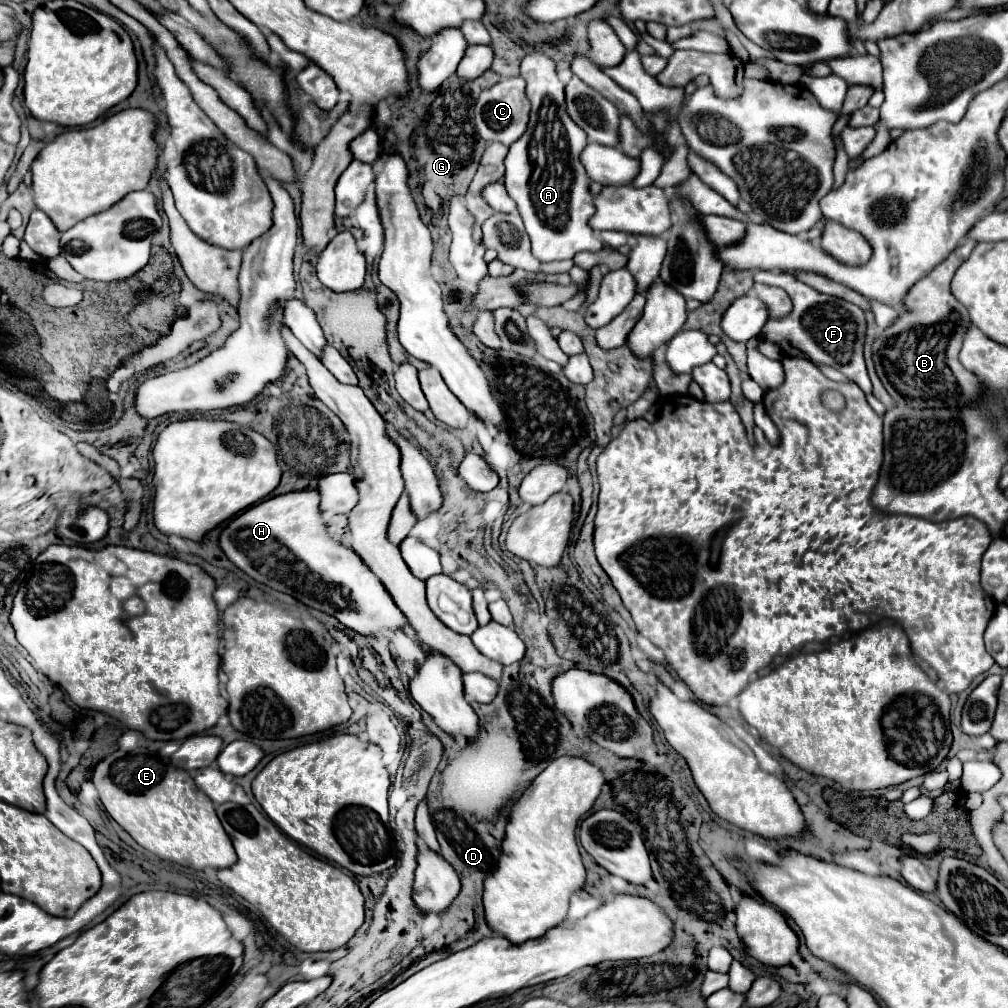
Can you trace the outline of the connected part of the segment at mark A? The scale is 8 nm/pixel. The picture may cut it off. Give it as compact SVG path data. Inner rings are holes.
M533 52L523 58L521 76L527 82L527 96L533 108L525 134L515 144L511 144L509 154L505 158L505 188L515 200L519 214L525 222L527 234L533 244L533 256L539 262L547 264L555 260L571 260L577 252L583 250L597 252L603 248L603 242L595 238L595 232L587 224L587 220L593 216L593 198L589 194L589 178L579 162L579 154L585 148L587 138L585 132L565 112L565 84L557 78L555 62L543 52Z

